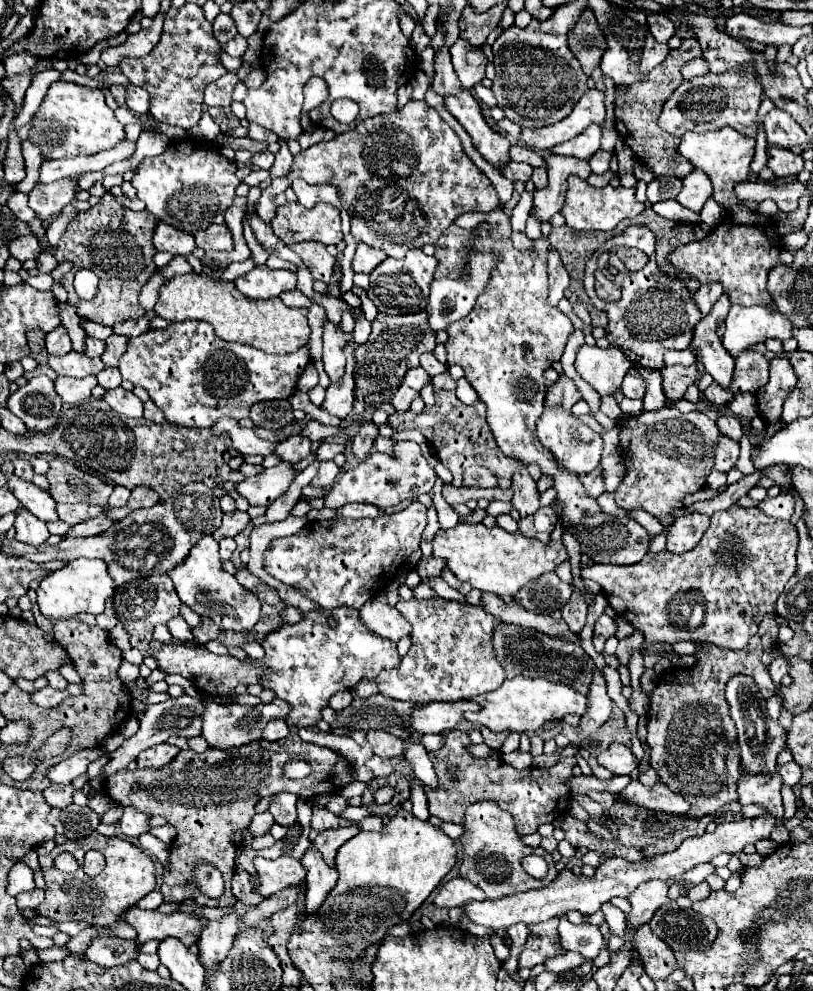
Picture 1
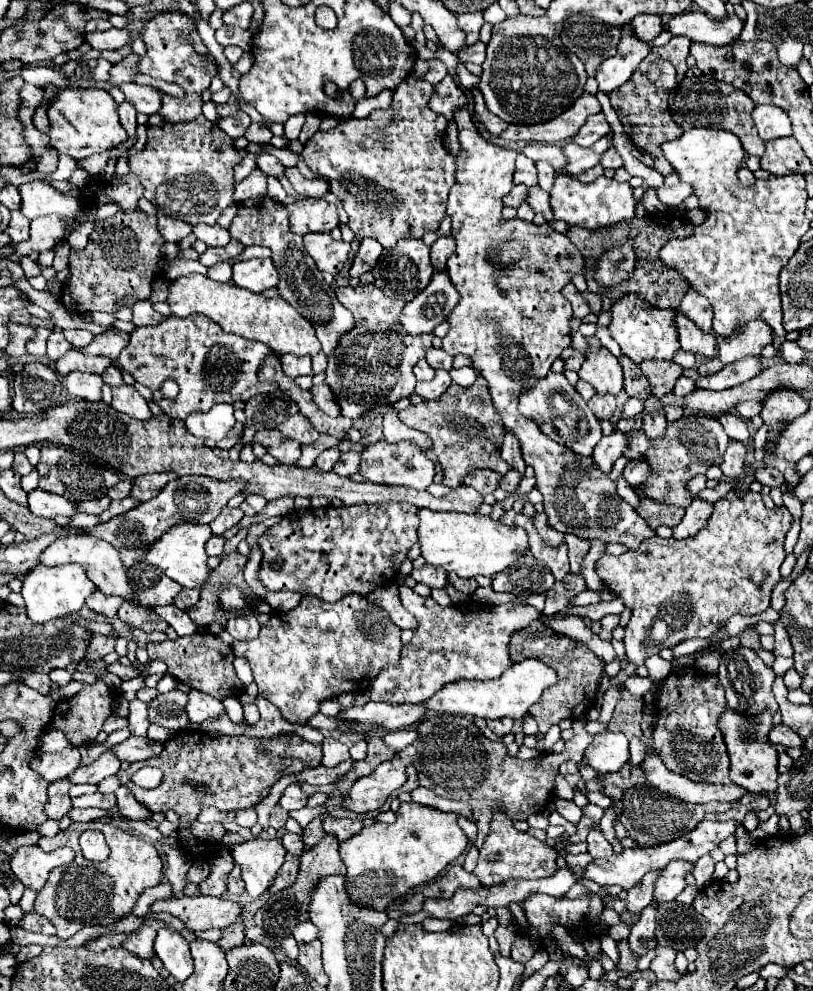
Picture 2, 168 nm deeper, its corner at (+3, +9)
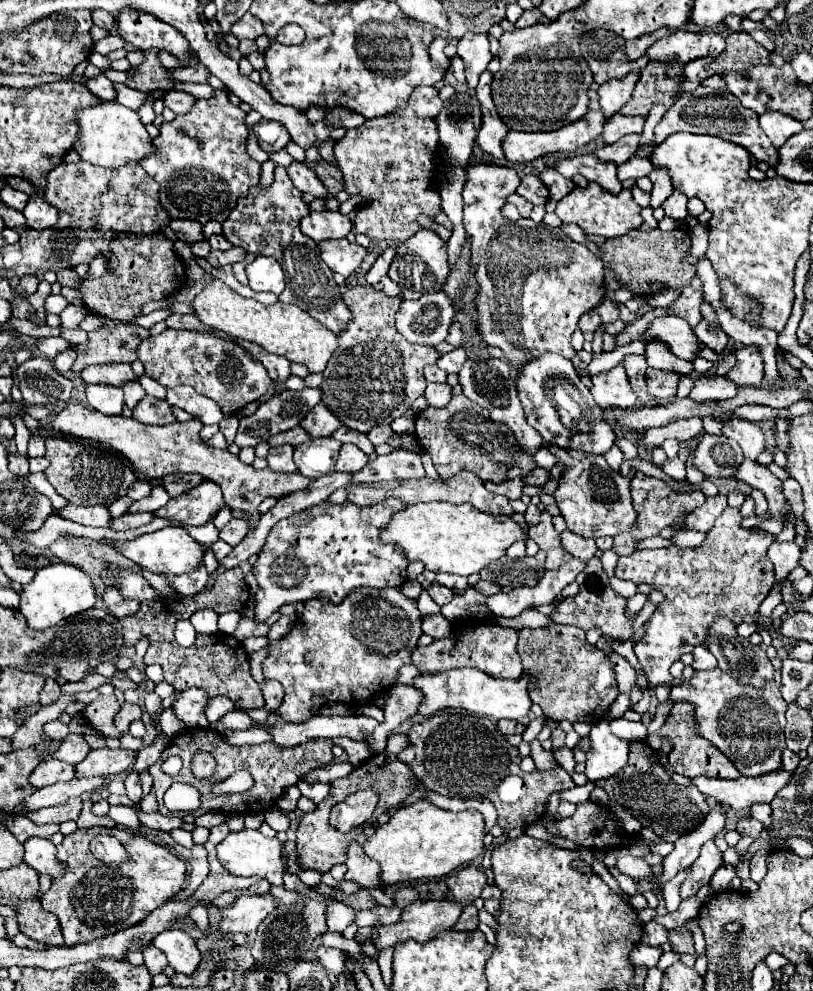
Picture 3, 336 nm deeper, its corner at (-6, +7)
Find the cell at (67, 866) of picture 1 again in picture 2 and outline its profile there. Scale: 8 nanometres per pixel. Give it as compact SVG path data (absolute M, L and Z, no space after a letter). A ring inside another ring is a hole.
M37 845L19 847L11 857L11 871L25 887L41 891L51 869L71 863L73 857L75 857L75 853L71 853L69 847L61 847L51 853L45 853Z

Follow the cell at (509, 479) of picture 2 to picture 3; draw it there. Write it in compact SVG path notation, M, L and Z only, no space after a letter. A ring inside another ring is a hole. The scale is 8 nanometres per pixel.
M532 469L530 471L530 475L526 475L526 477L522 477L522 481L524 481L524 485L544 485L546 481L550 479L550 473L548 471L544 471L544 469Z

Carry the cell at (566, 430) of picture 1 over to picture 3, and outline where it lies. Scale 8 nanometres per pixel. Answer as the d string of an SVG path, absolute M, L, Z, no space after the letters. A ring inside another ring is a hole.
M542 355L530 361L520 369L516 385L526 421L544 437L544 441L594 455L604 455L614 445L616 433L604 421L602 409L596 405L568 359L560 355Z

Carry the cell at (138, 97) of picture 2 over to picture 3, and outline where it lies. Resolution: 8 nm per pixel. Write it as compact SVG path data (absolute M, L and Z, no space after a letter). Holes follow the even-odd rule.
M170 89L164 93L164 107L172 109L176 115L178 113L188 113L194 105L194 97L190 93L184 93L184 91L176 91L176 89Z

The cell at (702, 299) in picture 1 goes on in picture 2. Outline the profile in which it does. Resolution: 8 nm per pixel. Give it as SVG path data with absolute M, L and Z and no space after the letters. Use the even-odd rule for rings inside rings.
M690 288L687 295L683 297L677 311L687 315L703 333L711 333L711 319L713 319L711 303L693 288Z

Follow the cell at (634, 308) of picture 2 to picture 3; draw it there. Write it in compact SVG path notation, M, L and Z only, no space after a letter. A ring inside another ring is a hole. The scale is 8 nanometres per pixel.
M648 341L646 343L646 361L648 367L656 367L656 369L664 369L664 371L676 371L680 375L688 375L692 373L692 363L678 359L666 343L662 341Z

